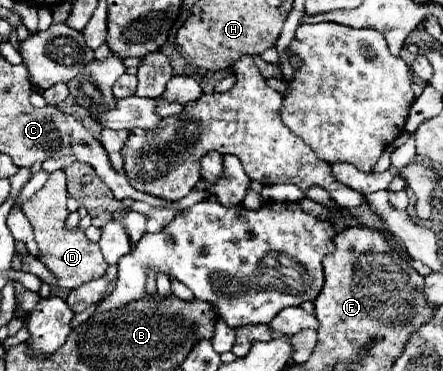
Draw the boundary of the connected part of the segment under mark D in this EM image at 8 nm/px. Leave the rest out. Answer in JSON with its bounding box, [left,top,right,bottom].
[23,171,109,289]

